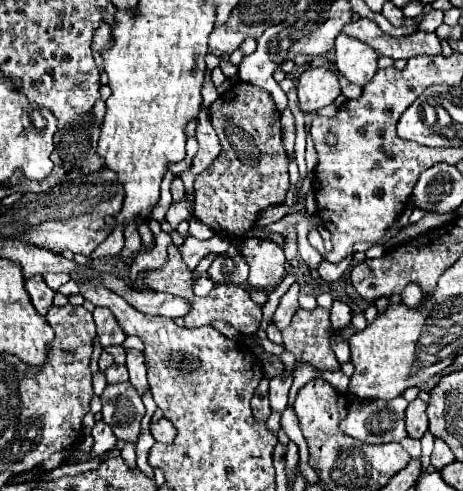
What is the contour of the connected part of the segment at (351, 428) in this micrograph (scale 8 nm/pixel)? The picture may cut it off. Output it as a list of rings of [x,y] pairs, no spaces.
[[[403,396],[393,400],[353,400],[341,430],[365,444],[399,442],[407,438],[405,408],[407,400]]]

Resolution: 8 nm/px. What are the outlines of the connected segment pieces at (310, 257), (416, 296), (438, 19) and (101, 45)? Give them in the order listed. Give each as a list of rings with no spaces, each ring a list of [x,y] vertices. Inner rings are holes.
[[[299,244],[299,254],[309,268],[317,268],[321,264],[321,254],[311,244]]]
[[[411,282],[411,284],[405,286],[405,290],[403,290],[401,296],[403,296],[403,302],[405,302],[407,306],[417,306],[417,304],[423,300],[423,290],[421,290],[419,284]]]
[[[431,10],[427,16],[423,16],[423,20],[419,22],[419,30],[423,32],[435,32],[439,26],[443,24],[443,14],[441,10]]]
[[[103,22],[93,36],[93,52],[103,52],[105,48],[109,48],[109,44],[111,44],[111,26]]]

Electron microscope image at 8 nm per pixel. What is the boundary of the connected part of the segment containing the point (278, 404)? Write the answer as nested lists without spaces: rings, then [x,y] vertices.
[[[281,372],[271,378],[271,408],[273,412],[283,412],[287,408],[287,394],[291,388],[293,376],[289,372]]]

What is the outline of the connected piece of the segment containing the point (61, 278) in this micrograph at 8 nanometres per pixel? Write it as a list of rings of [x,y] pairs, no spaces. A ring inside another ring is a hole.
[[[45,274],[43,278],[45,278],[45,282],[47,282],[47,286],[49,286],[51,290],[57,290],[61,284],[65,284],[65,282],[71,280],[69,274]]]

